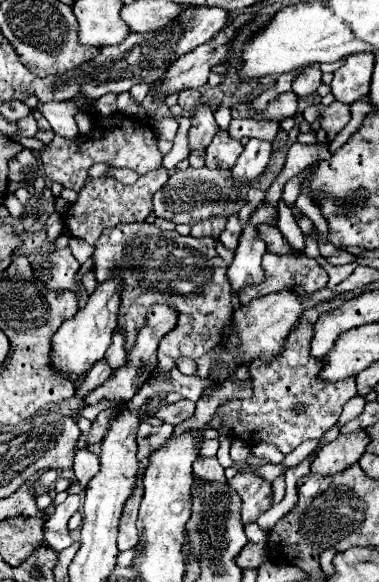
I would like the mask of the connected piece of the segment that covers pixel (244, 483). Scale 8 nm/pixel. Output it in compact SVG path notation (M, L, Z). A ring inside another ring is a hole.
M240 470L232 480L228 480L228 486L240 496L242 500L242 524L256 522L260 514L272 508L272 484L254 472Z

